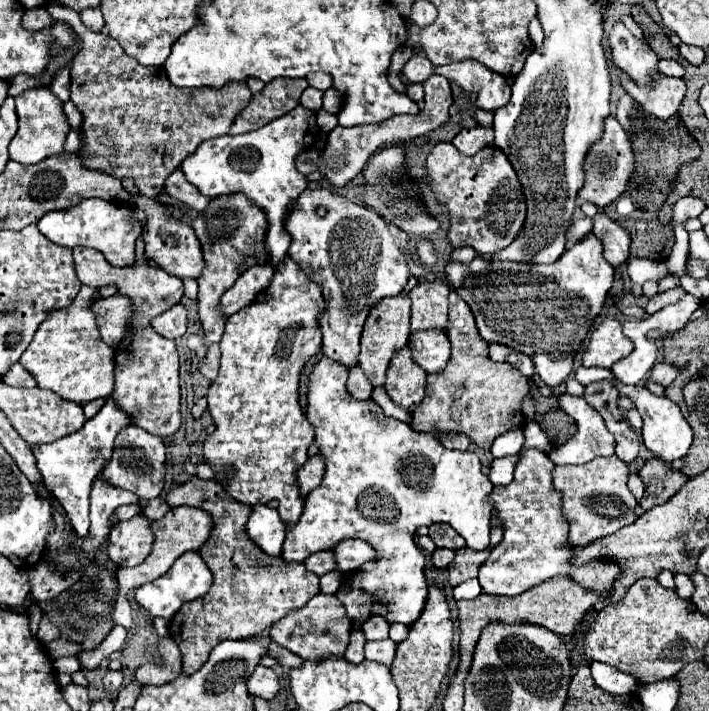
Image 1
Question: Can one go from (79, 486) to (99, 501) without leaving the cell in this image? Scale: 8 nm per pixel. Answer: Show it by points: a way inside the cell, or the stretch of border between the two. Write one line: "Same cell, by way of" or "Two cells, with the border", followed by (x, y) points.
Two cells, with the border (81, 541), (84, 538), (86, 538), (86, 536), (88, 536), (89, 527), (91, 524), (91, 520), (89, 517), (90, 492), (94, 480), (102, 473)

